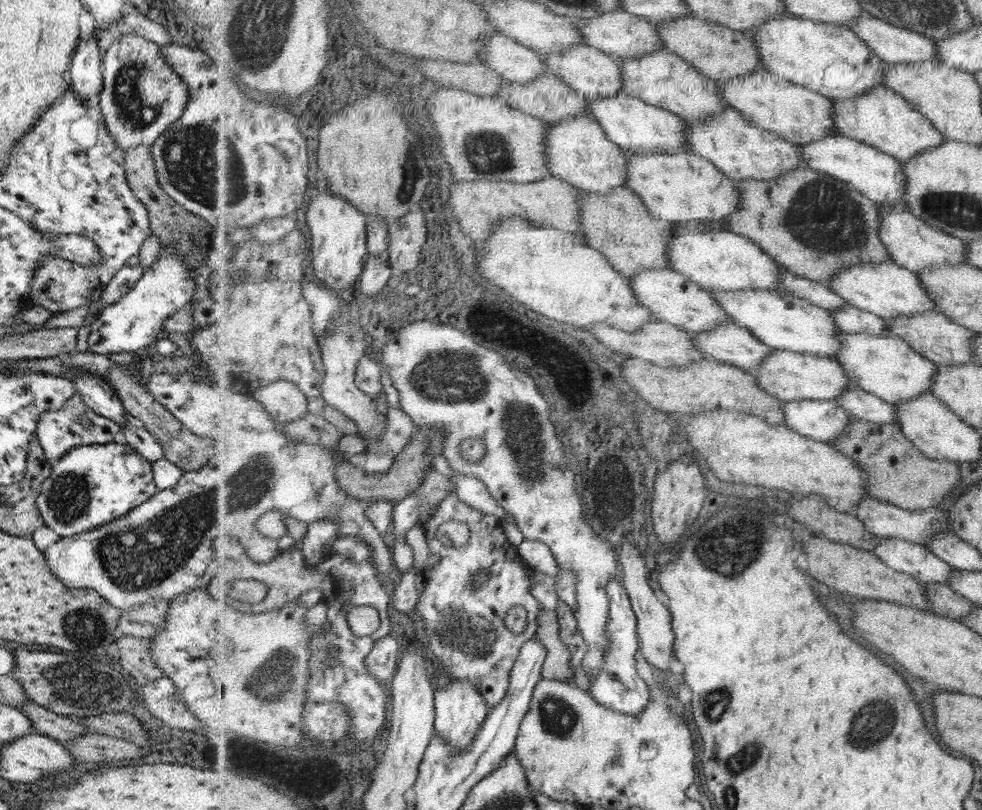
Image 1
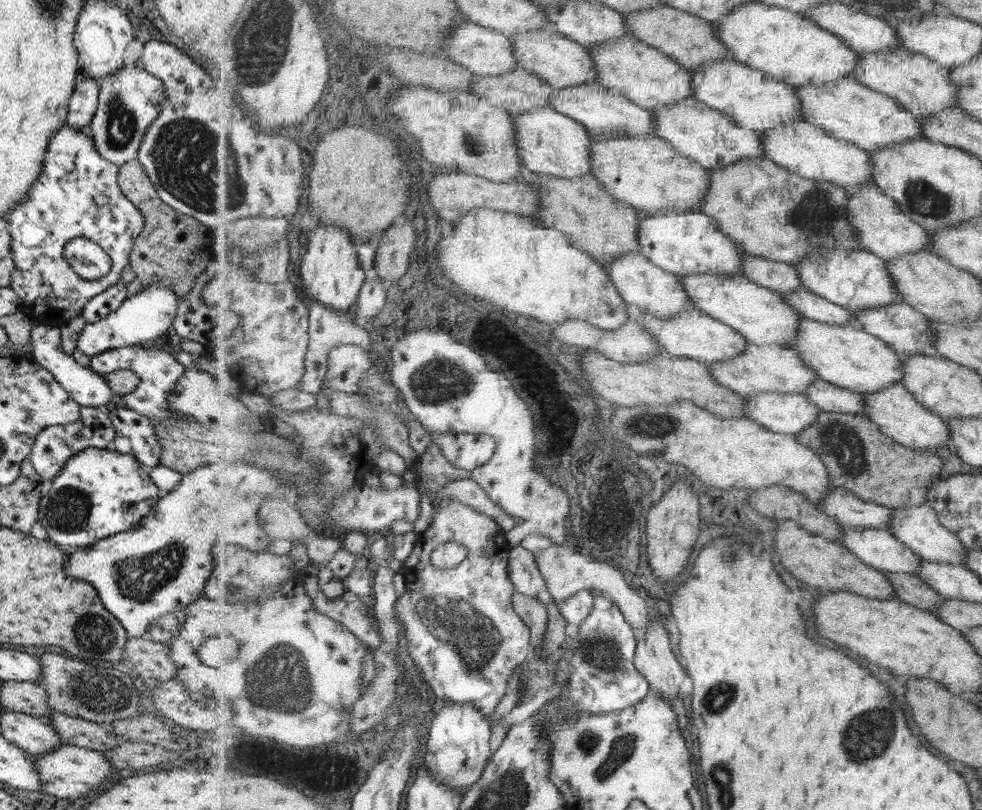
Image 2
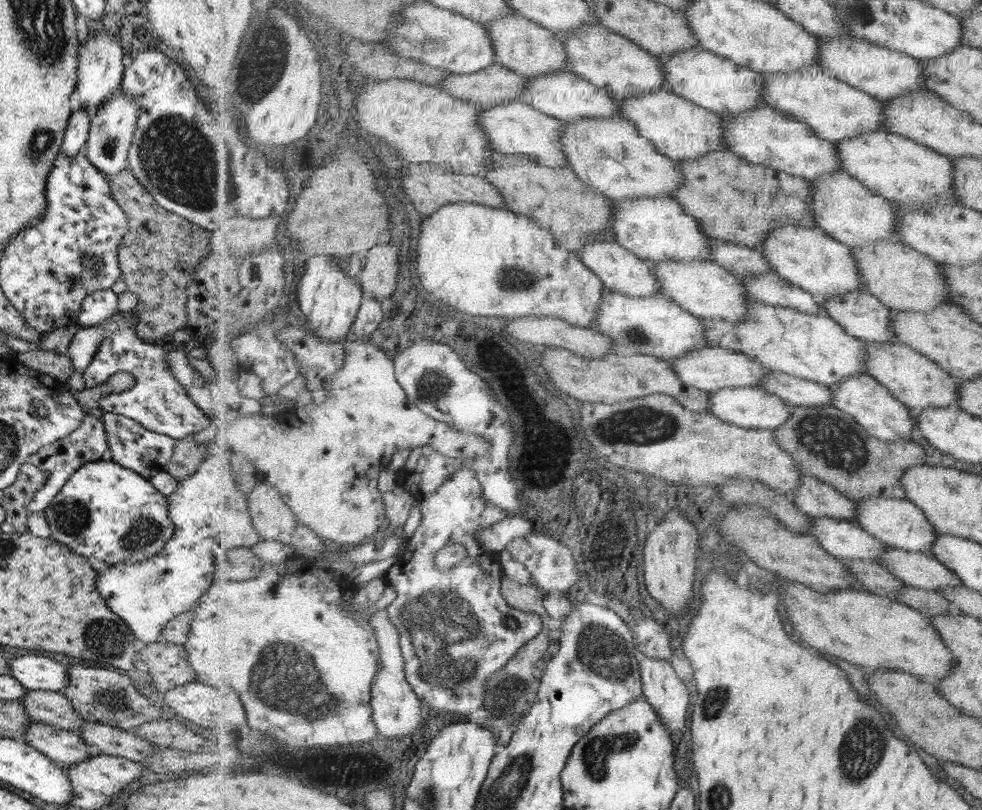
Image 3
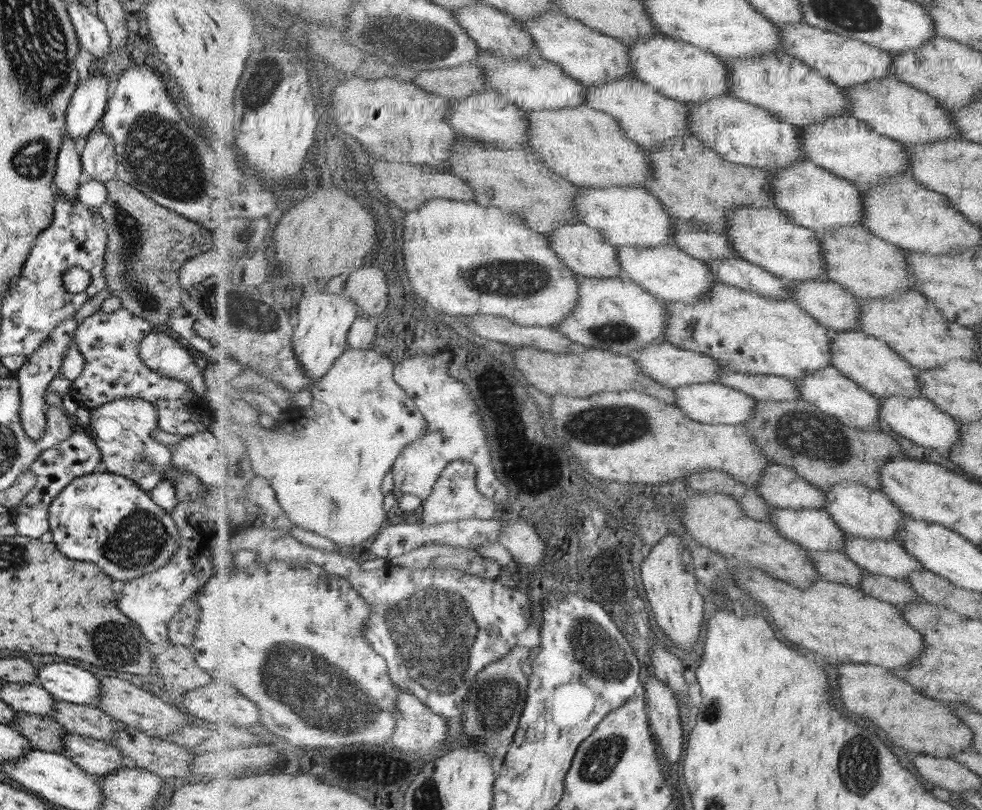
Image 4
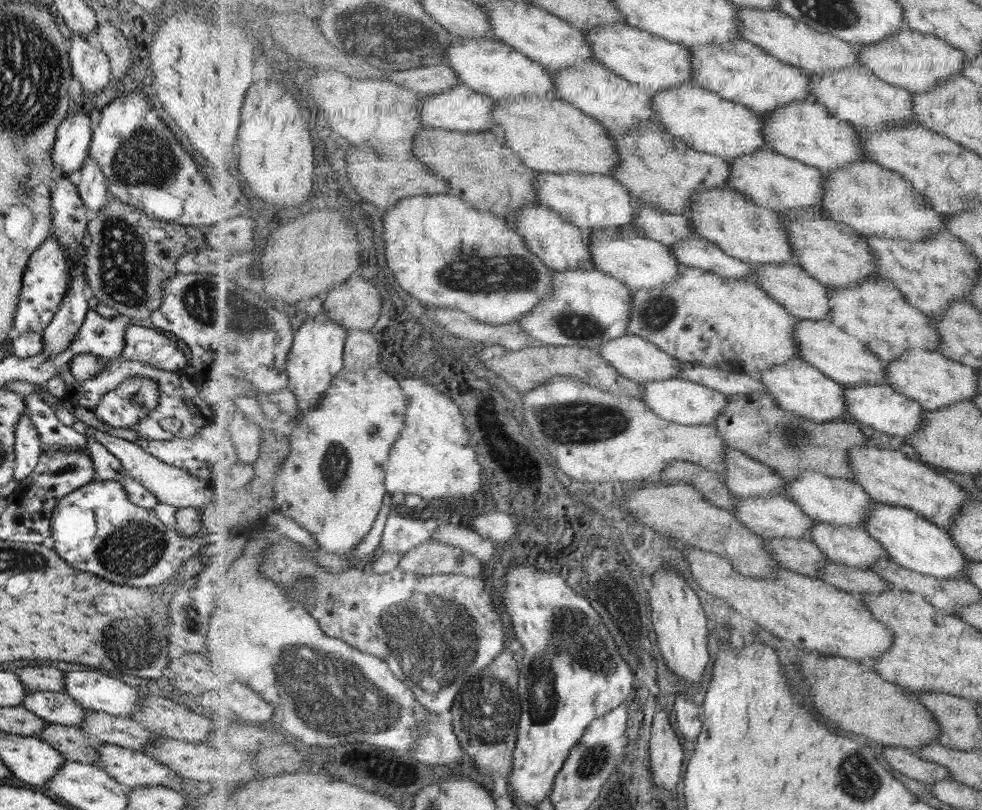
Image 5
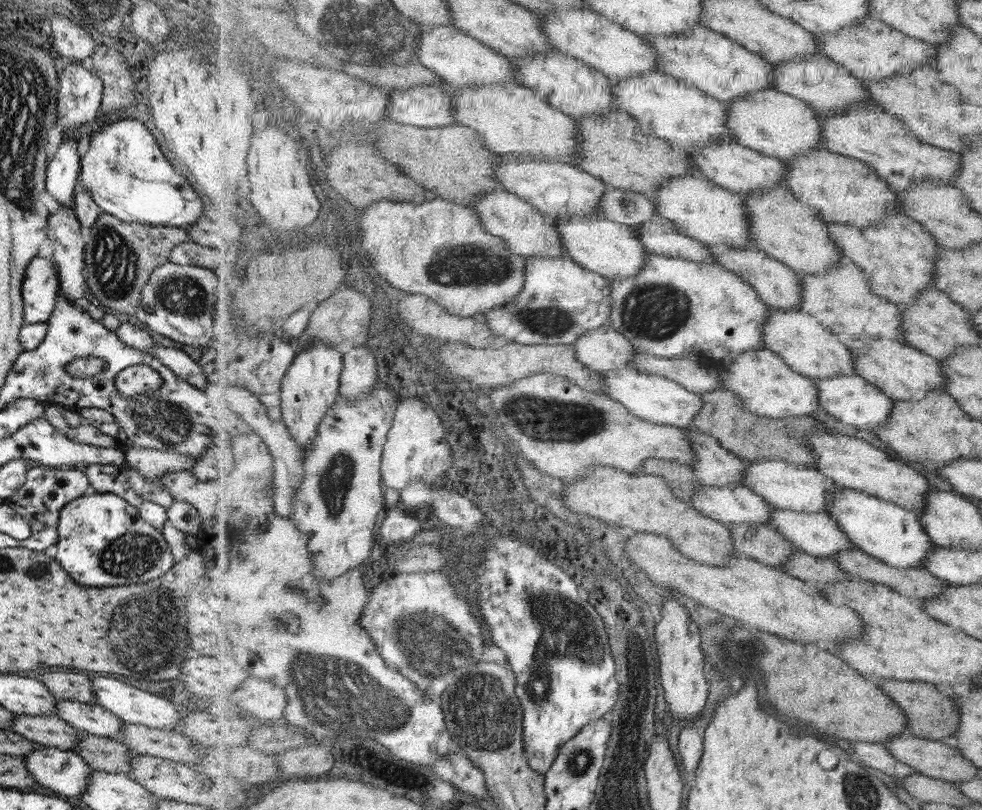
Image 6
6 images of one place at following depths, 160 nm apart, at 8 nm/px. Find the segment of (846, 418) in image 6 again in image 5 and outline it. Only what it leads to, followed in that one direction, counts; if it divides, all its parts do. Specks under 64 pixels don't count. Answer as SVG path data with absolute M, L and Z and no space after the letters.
M877 384L869 386L845 385L846 403L851 421L863 422L873 429L888 435L905 439L920 431L924 422L925 408L920 402L901 394L891 384Z

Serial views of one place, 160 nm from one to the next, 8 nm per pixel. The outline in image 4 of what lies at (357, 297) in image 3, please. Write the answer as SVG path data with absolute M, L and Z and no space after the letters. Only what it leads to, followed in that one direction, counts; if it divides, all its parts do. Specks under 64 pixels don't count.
M318 289L317 292L302 297L297 310L298 325L297 332L293 335L294 349L297 351L297 358L315 385L348 349L348 336L352 324L359 316L359 306L357 301L344 293L331 294Z

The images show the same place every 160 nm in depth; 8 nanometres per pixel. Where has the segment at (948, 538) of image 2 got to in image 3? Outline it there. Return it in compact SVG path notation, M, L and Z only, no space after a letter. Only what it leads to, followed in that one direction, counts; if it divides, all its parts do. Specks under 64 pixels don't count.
M883 496L866 497L857 503L857 517L859 523L868 533L887 544L889 548L901 549L909 552L929 554L933 545L937 543L936 526L925 516L919 506L907 499L893 499Z

